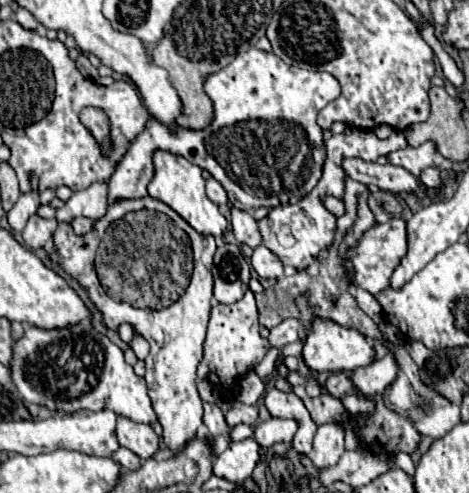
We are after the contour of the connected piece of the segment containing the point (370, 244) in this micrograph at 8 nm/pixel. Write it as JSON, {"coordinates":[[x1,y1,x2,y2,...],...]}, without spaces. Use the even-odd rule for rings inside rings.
{"coordinates":[[390,219,388,223,378,223,370,231,364,233,360,245,348,251,348,259,354,263,354,281,366,289,368,293,376,295,390,287,390,277,400,265,400,261,408,253,408,239,406,239,406,221,404,219]]}

